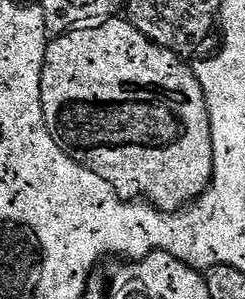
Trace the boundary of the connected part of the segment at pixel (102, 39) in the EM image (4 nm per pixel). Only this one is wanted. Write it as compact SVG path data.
M111 18L95 23L93 26L79 26L55 35L46 44L46 61L40 78L40 94L42 95L42 109L44 122L52 134L52 138L76 162L85 164L92 174L100 174L104 182L111 184L117 192L130 198L141 197L145 203L152 204L162 212L177 212L188 204L194 203L199 196L206 193L210 179L214 173L214 159L212 158L212 126L208 118L208 106L204 98L204 90L194 76L193 67L185 64L183 57L177 52L162 48L152 42L126 18Z

